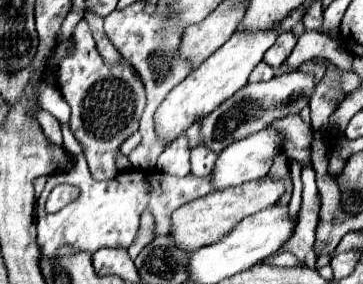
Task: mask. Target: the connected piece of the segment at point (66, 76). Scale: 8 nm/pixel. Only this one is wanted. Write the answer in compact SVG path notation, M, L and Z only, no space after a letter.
M80 21L72 33L72 49L58 65L58 91L72 109L70 129L82 145L94 179L110 179L118 173L116 155L120 145L138 131L140 117L146 107L146 93L142 81L126 63L106 63L96 47L88 23Z

